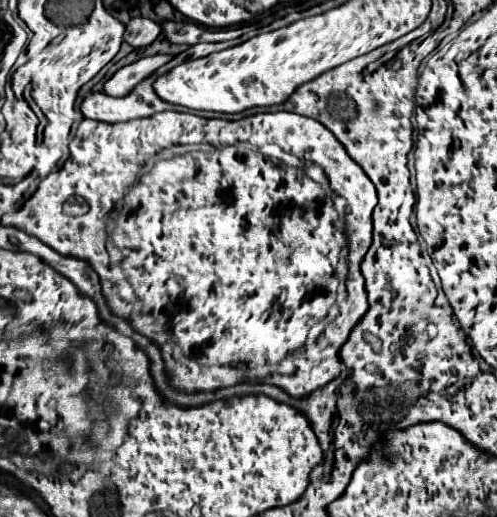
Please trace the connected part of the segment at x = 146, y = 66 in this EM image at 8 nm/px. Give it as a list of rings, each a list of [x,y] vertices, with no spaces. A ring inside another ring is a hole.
[[[155,54],[155,56],[145,56],[139,58],[137,62],[131,62],[123,68],[119,68],[107,82],[105,82],[105,92],[109,96],[127,96],[133,86],[139,84],[139,80],[143,80],[145,76],[149,76],[151,72],[155,72],[159,66],[163,66],[165,62],[169,62],[173,56],[165,56],[165,54]]]

